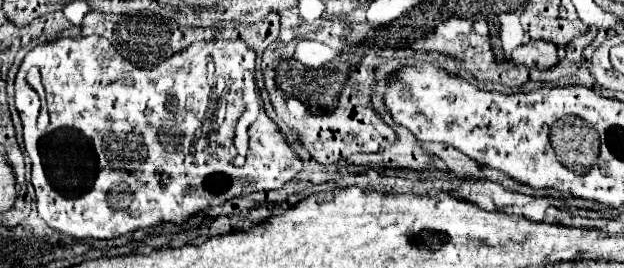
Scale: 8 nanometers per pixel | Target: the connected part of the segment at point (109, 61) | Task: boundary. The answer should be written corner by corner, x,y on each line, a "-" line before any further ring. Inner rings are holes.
92,35
92,37
64,37
52,43
44,43
34,47
22,61
18,75
16,75
16,109
20,113
22,119
22,127
24,127
24,145
26,145
26,153
30,155
32,161
32,185
36,189
36,199
38,199
38,213
40,217
54,229
76,237
76,239
114,239
120,237
124,233
136,231
136,229
146,229
146,227
154,227
158,223
186,223
190,217
200,215
200,211
204,211
206,207
214,207
214,205
222,205
234,197
242,197
248,193
256,193
256,191
270,191
270,189
280,189
284,183
288,183
296,173
302,171
302,161
298,159
298,155
286,145
286,139
282,137
282,133
278,131
278,127
274,125
272,119
268,119
263,107
260,109
256,123
250,125
248,129
248,155
246,163
242,167
234,165
234,125
238,119
240,109
238,107
238,91
236,85
244,85
244,75
246,73
254,73
254,51
242,43
240,39
236,41
216,41
212,39
210,43
194,43
188,49
172,55
170,59
162,61
158,67
152,69
140,69
136,65
132,65
128,59
124,59
112,45
110,41
106,41
100,35
-
30,67
38,67
42,73
42,83
44,83
44,91
46,91
46,99
48,99
48,107
50,107
50,125
48,131
42,133
36,127
36,119
40,113
40,99
38,93
26,83
26,73

